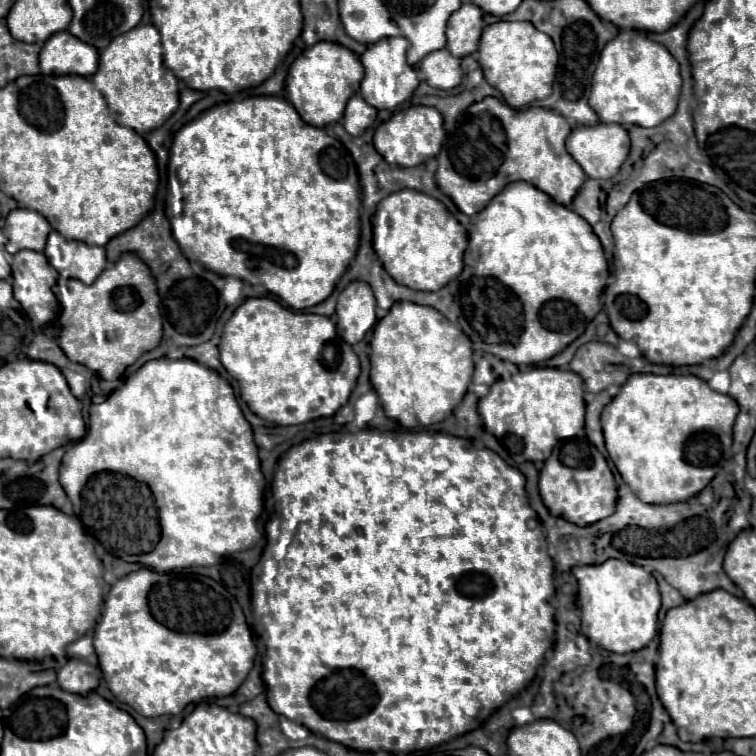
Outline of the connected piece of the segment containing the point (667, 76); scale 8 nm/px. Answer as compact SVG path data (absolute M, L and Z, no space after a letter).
M622 31L604 47L592 75L590 107L602 123L656 127L674 115L682 87L678 61L670 51L638 31Z

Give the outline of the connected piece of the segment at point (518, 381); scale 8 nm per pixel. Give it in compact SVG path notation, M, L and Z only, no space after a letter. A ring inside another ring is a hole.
M540 363L516 365L520 373L512 373L508 377L508 381L498 379L490 387L490 393L486 397L482 397L480 403L478 403L478 413L484 421L486 431L492 433L508 449L510 457L516 463L524 463L524 461L542 463L550 457L552 447L560 439L576 437L584 429L584 409L586 409L586 405L584 405L584 381L582 381L582 377L574 371L562 371L562 369L552 369L552 367L533 367L538 364Z

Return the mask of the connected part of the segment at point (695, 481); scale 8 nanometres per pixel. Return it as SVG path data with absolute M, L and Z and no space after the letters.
M638 373L628 377L620 387L620 393L606 405L602 413L602 429L608 455L628 487L644 503L666 505L688 501L714 479L722 449L732 445L732 439L726 433L732 431L736 415L738 405L730 395L712 391L706 381L694 375Z

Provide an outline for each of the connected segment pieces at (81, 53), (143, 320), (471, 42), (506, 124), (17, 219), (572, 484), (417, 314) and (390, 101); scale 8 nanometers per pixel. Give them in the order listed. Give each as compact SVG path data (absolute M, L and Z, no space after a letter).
M68 31L54 33L40 51L40 69L48 75L76 73L92 77L98 65L98 49L72 37Z
M132 253L122 255L120 261L104 269L92 285L84 285L78 279L60 278L52 290L59 303L62 303L60 327L56 329L60 349L70 361L90 367L106 381L116 381L126 367L130 367L142 353L154 349L162 339L162 317L158 311L160 297L156 293L154 277L150 275L150 269Z
M464 3L448 19L448 51L454 57L472 55L478 49L482 27L482 9L474 3Z
M486 97L470 105L460 123L448 131L446 143L438 155L436 183L466 215L482 211L500 189L520 179L534 183L556 203L570 207L586 175L564 149L568 135L568 121L552 109L512 109L496 97Z
M18 207L10 211L6 225L4 225L4 233L8 238L5 249L10 254L23 249L44 251L50 231L52 227L40 213Z
M554 455L544 463L544 467L540 471L540 495L552 517L562 517L580 527L592 525L592 523L612 515L616 509L616 499L618 499L616 481L614 481L614 475L612 475L608 463L592 465L590 469L586 469L586 467L572 469L572 467L562 465L558 461L558 457L554 457Z
M408 301L394 303L388 315L376 323L370 341L370 365L372 365L370 383L378 393L386 417L396 419L406 429L414 429L416 421L420 425L432 425L444 421L452 413L452 409L462 401L474 373L472 347L464 331L458 329L454 323L450 323L434 307L416 305Z
M388 37L388 39L380 39L378 43L370 45L364 55L360 57L362 65L364 65L364 81L360 87L360 95L376 109L394 109L398 105L402 105L406 99L410 99L410 95L414 93L414 89L418 87L418 77L414 73L414 69L406 63L406 49L408 49L408 39L404 37Z

